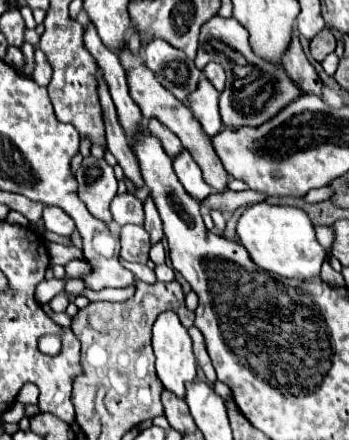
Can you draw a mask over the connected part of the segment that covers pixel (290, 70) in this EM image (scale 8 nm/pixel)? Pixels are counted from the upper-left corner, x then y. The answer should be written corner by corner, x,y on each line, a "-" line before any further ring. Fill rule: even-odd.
297,33
293,35
289,53
287,53
285,61
283,61
283,69
285,69
285,73
291,77
291,81
301,89
301,93
321,95
323,81
319,79
315,67
307,61
307,57
305,57
305,53
303,53
303,49
301,49
301,43
299,43

